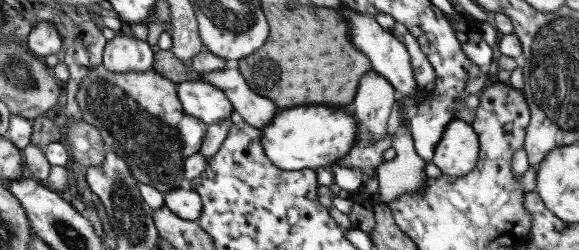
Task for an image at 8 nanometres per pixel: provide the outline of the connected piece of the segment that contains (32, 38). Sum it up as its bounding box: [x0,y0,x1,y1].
[23,20,62,59]

